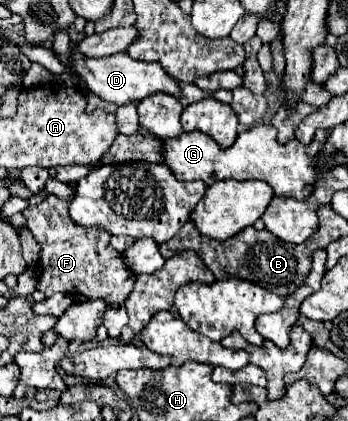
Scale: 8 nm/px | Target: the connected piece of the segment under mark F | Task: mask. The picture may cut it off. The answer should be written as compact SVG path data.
M48 196L36 206L28 206L24 212L26 226L40 244L40 280L38 290L46 296L56 292L84 294L90 300L104 300L110 308L104 314L104 326L112 338L120 336L120 330L128 324L124 300L134 288L136 276L124 266L122 254L110 246L110 234L96 228L80 228L68 216L68 202Z

